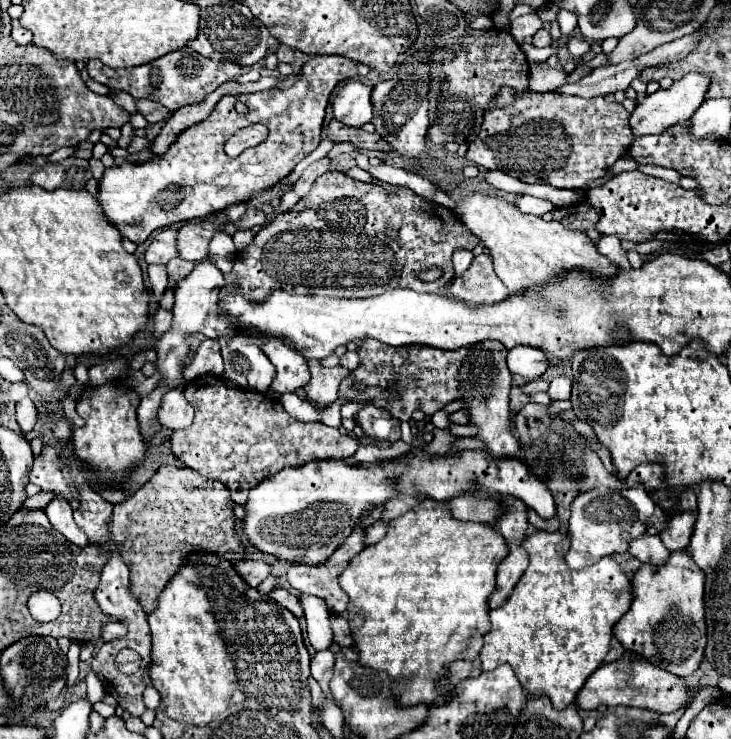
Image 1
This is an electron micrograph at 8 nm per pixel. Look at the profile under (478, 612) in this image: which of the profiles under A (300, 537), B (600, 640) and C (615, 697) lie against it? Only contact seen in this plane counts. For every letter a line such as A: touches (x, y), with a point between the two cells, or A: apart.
A: touches (435, 500)
B: touches (482, 640)
C: apart

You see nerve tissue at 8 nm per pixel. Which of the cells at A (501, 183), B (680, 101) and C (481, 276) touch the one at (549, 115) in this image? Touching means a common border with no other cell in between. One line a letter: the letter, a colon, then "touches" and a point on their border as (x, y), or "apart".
A: touches (505, 174)
B: touches (631, 127)
C: apart

